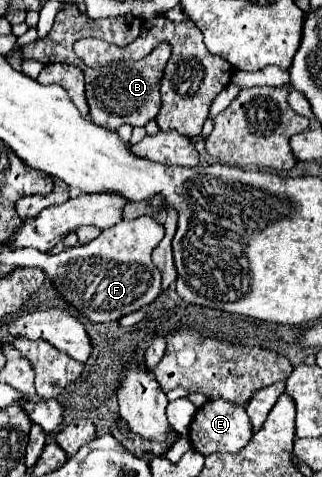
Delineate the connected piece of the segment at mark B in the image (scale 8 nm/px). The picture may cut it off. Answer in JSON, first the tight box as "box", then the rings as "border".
{"box":[86,45,170,131],"border":[[[158,45],[148,57],[142,59],[142,65],[116,63],[112,65],[112,71],[102,71],[102,87],[86,87],[90,119],[96,125],[114,131],[124,123],[132,127],[144,127],[148,121],[156,119],[160,111],[160,79],[168,57],[170,49],[166,45]]]}

